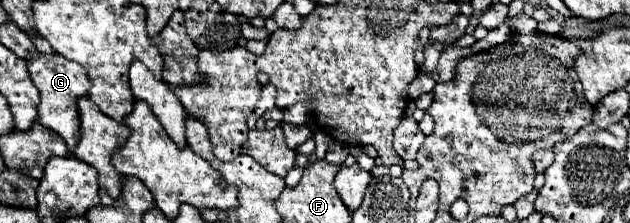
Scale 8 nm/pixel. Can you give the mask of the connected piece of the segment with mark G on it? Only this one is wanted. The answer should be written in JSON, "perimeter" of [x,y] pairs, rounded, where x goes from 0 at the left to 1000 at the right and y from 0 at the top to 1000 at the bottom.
{"perimeter":[[[54,242],[41,260],[44,323],[51,341],[51,368],[63,404],[63,466],[60,466],[60,547],[86,592],[92,592],[102,637],[111,655],[114,682],[124,637],[124,475],[121,448],[127,430],[137,430],[143,404],[143,359],[133,323],[133,305],[124,278],[114,278],[95,242]]]}

